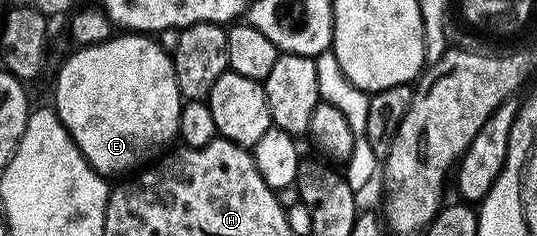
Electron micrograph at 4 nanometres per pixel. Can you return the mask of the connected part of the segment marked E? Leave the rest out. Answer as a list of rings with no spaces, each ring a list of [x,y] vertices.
[[[118,33],[103,43],[78,47],[75,52],[75,55],[70,55],[63,61],[62,68],[58,71],[52,107],[68,129],[80,153],[84,153],[88,165],[92,165],[92,169],[99,175],[111,177],[110,175],[125,176],[153,164],[171,146],[169,143],[178,139],[184,102],[176,85],[176,69],[171,52],[162,48],[157,38],[146,33]]]

